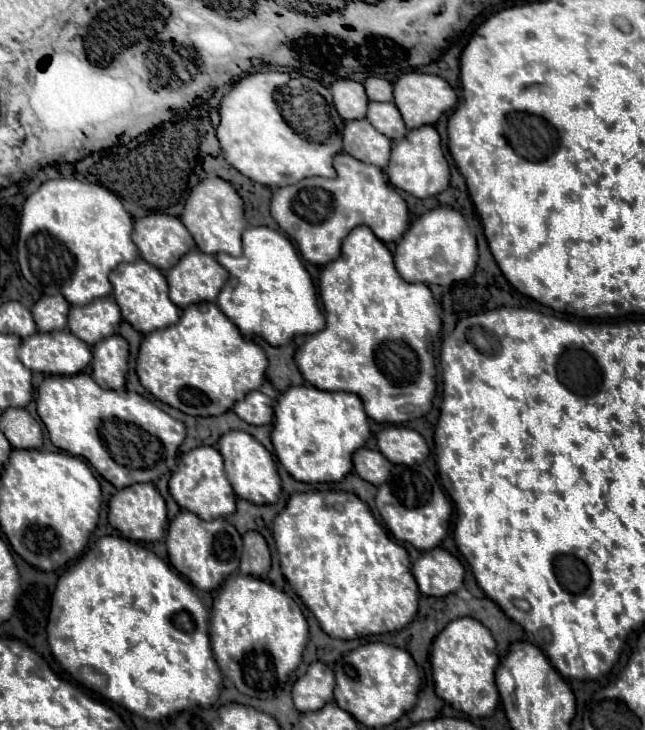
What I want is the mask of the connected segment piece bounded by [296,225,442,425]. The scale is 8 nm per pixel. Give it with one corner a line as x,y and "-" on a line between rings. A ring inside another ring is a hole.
362,225
352,229
352,233
344,239
342,255
322,267
320,299
326,315
326,329
308,335
302,347
296,351
296,363
304,379
322,391
356,393
364,403
366,415
378,423
400,425
426,415
434,399
434,357
430,355
430,337
442,327
430,289
424,283
406,283
394,269
392,253
388,247
368,227
-
386,339
390,339
390,373
418,375
414,383
416,387
394,385
374,361
376,351
384,345

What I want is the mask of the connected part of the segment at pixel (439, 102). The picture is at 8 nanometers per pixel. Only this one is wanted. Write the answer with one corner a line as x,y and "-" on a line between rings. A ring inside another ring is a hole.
406,73
394,83
394,103
408,129
436,125
440,115
456,105
456,93
438,75

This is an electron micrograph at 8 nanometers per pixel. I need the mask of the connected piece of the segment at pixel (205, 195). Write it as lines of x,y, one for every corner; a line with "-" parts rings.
218,177
204,179
198,183
184,207
182,213
182,223
184,227
192,233
198,249
208,255
216,253
228,253
232,257
240,257
242,245
240,245
240,235
244,231
244,209
242,209
242,199
234,191
234,187

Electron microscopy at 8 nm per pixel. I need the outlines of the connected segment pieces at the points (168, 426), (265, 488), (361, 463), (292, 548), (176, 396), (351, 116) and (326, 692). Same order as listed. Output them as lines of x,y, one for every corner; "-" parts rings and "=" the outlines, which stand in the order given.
48,375
38,387
38,415
50,433
50,441
68,451
74,457
86,459
106,481
110,481
116,489
124,489
134,483
154,483
162,473
172,471
176,465
176,453
186,437
184,423
172,419
168,413
158,409
148,399
130,391
108,391
96,385
96,381
86,375
=
228,431
218,441
218,451
224,459
224,473
228,477
228,483
232,485
234,493
240,499
246,499
254,505
274,505
280,499
282,483
280,475
276,471
276,463
272,455
266,451
262,443
258,443
252,435
244,431
=
362,447
354,453
354,471
372,485
384,483
390,469
392,469
392,463
380,451
=
308,491
290,497
272,527
282,573
296,595
318,619
322,631
338,639
392,633
406,627
418,611
418,585
410,573
410,559
402,545
392,541
376,523
364,501
352,493
=
198,303
184,309
178,325
144,337
136,373
140,383
162,403
188,415
212,417
230,411
246,393
256,391
264,381
266,365
262,347
244,339
216,303
=
340,79
332,87
332,97
336,111
344,121
356,121
360,117
366,117
366,107
368,107
368,97
364,91
364,85
358,81
350,79
=
314,661
308,665
306,673
292,687
292,701
300,713
322,709
332,701
334,691
334,673
328,665

